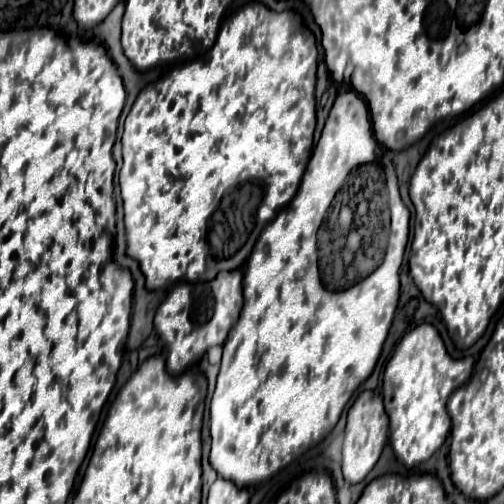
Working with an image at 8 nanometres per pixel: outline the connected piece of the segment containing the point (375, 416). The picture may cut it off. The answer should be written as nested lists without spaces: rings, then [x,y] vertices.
[[[364,390],[358,394],[358,398],[348,410],[346,436],[344,436],[344,446],[342,446],[342,472],[348,484],[358,484],[366,478],[366,474],[378,462],[386,440],[388,440],[388,416],[384,414],[382,396],[376,392]]]

